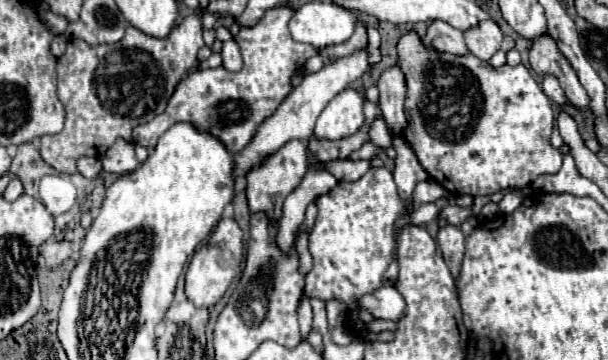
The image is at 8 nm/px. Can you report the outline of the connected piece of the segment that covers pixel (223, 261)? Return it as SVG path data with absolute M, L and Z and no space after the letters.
M221 219L211 233L209 241L201 245L187 269L185 275L185 295L187 299L199 307L199 309L211 309L219 303L231 281L241 272L241 259L244 258L245 245L243 242L243 233L235 219Z

